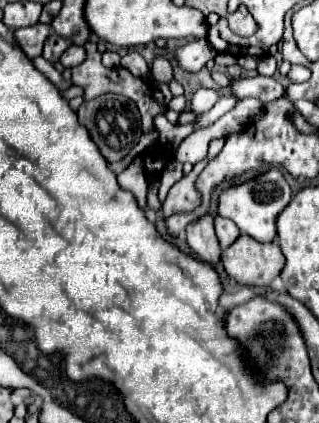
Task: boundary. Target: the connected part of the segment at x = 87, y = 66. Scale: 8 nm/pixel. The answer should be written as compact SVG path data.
M87 42L87 44L85 44L85 50L87 50L85 62L79 64L79 66L75 66L75 68L71 70L71 74L73 74L73 84L77 84L77 86L81 86L81 88L85 90L85 96L83 96L83 98L85 98L85 100L93 100L93 98L97 98L97 96L101 96L101 94L107 94L107 92L123 94L123 96L127 96L129 100L133 100L133 102L137 104L137 108L139 108L139 112L141 112L141 126L143 126L143 130L145 130L145 132L147 132L147 130L153 130L153 116L155 116L155 114L165 114L165 106L161 106L159 102L155 102L155 98L151 96L151 84L147 84L145 80L133 76L133 74L131 74L129 70L125 70L125 68L105 68L105 66L101 64L101 54L99 54L95 42Z

